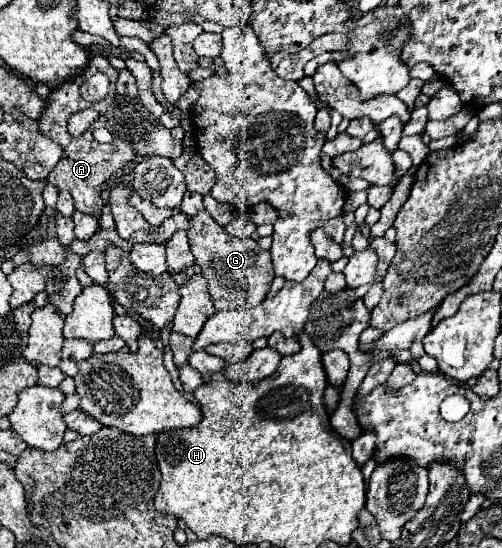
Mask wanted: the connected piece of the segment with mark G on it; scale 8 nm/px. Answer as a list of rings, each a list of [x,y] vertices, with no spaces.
[[[208,211],[198,213],[190,219],[188,229],[190,249],[196,257],[196,265],[200,265],[202,275],[208,281],[208,289],[214,301],[216,311],[222,309],[252,309],[258,303],[264,301],[264,297],[270,291],[270,285],[274,281],[274,267],[270,251],[264,251],[258,247],[258,243],[252,237],[232,237],[220,227]]]

